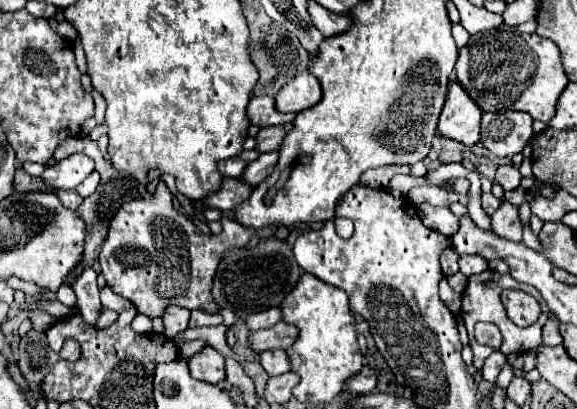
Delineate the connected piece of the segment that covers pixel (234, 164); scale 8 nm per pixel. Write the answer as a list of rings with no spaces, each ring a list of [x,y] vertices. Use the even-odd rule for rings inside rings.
[[[253,149],[253,151],[243,151],[241,155],[237,155],[233,159],[225,159],[225,161],[221,161],[221,173],[227,175],[227,177],[241,177],[243,171],[245,171],[245,167],[251,161],[255,161],[259,155],[261,153],[257,149]]]

